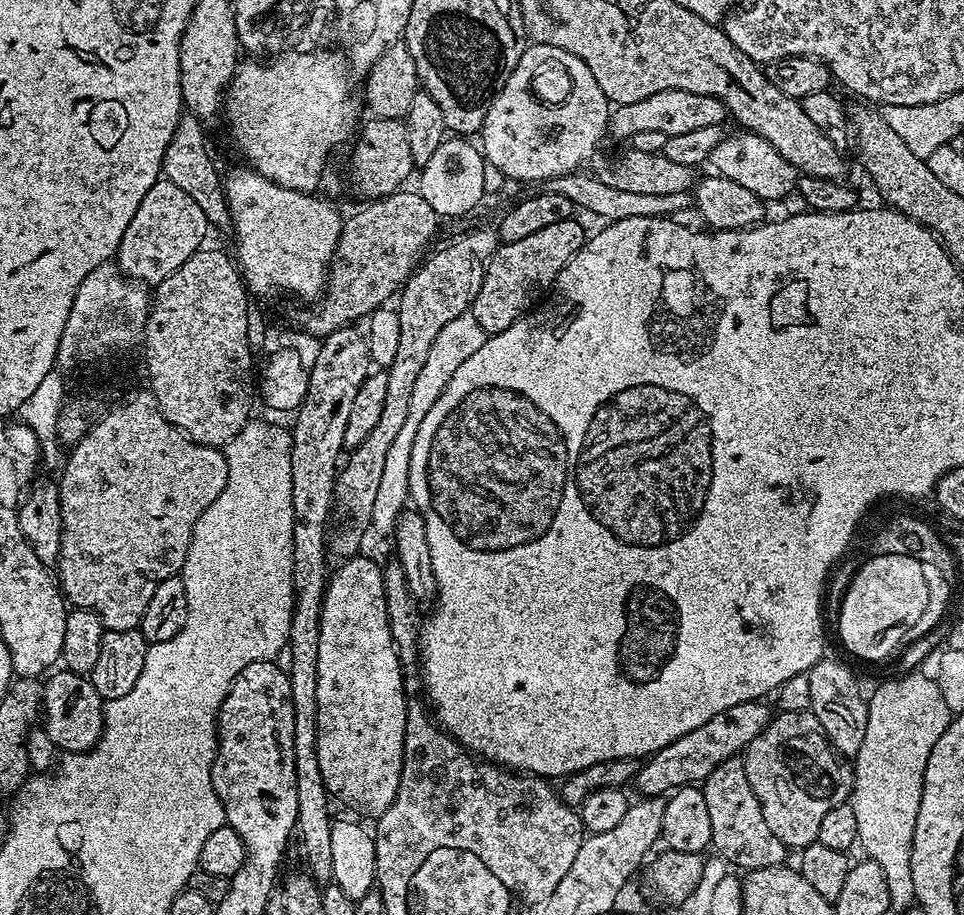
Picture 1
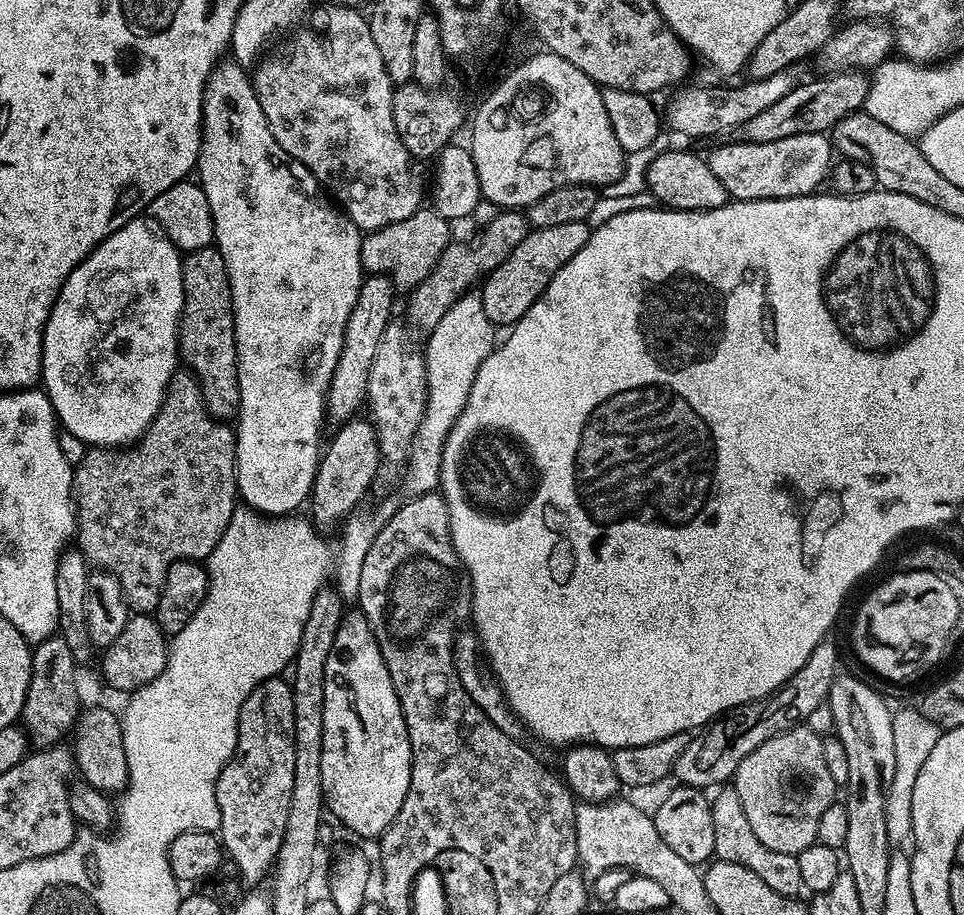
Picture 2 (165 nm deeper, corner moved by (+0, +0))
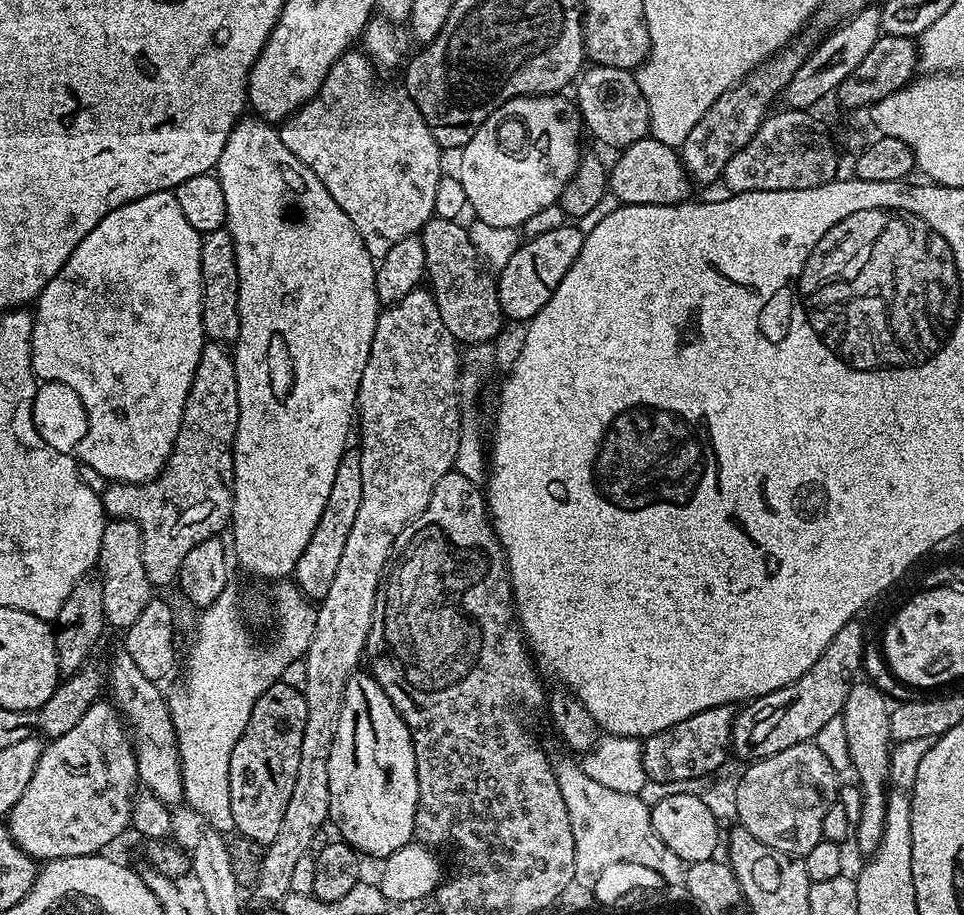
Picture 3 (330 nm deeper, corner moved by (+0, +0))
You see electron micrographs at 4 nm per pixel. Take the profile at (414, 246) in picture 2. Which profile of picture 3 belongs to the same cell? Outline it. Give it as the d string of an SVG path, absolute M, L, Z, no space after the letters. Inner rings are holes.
M433 218L424 225L422 239L426 250L426 280L430 291L436 297L436 305L450 330L461 345L487 344L495 341L495 336L506 325L506 317L500 310L500 299L496 293L496 280L493 273L482 263L480 255L476 253L474 242L470 242L467 227L460 220L442 220Z

